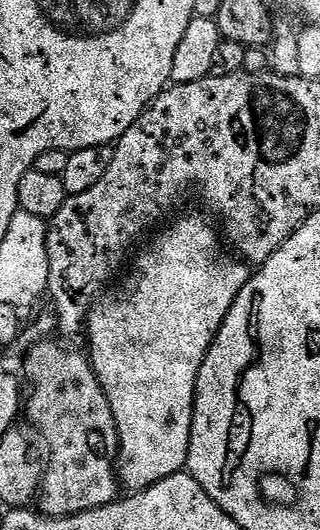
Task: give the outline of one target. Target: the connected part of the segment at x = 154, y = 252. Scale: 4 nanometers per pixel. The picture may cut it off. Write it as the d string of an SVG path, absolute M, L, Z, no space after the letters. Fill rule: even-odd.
M183 218L173 223L148 250L140 252L135 267L126 271L127 279L116 290L100 294L87 314L85 339L91 345L89 361L113 412L119 437L117 477L124 491L149 488L180 473L187 465L199 369L215 333L253 273L246 261L232 256L225 246L223 251L222 245L216 227L214 230L203 218Z

